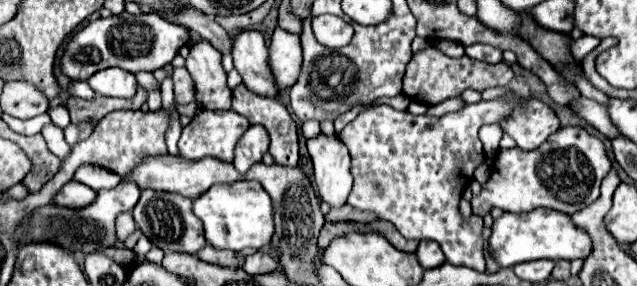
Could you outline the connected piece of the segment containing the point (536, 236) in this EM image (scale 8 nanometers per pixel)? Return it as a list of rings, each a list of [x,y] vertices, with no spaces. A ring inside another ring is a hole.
[[[544,207],[534,209],[530,213],[504,213],[492,225],[490,247],[494,249],[494,259],[500,267],[514,267],[516,263],[534,259],[574,261],[574,259],[586,259],[592,253],[590,235],[582,227],[576,227],[570,215]]]

